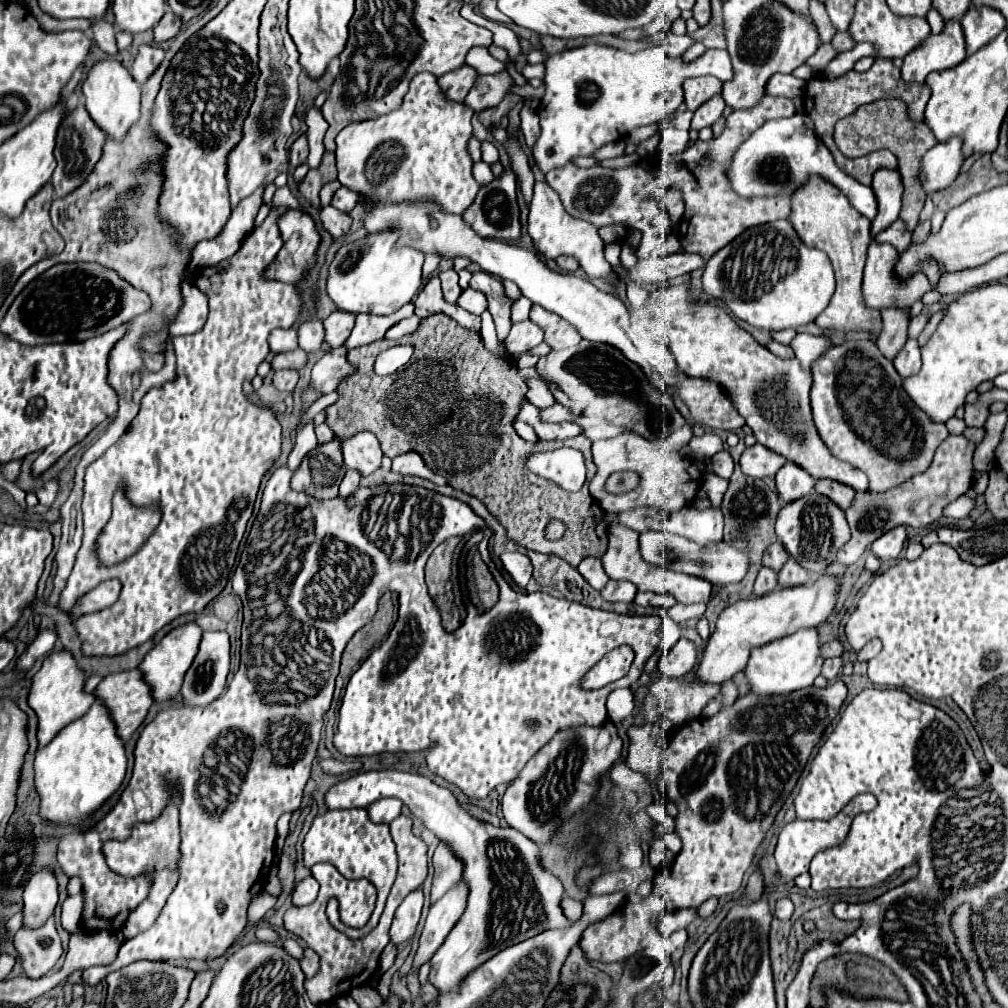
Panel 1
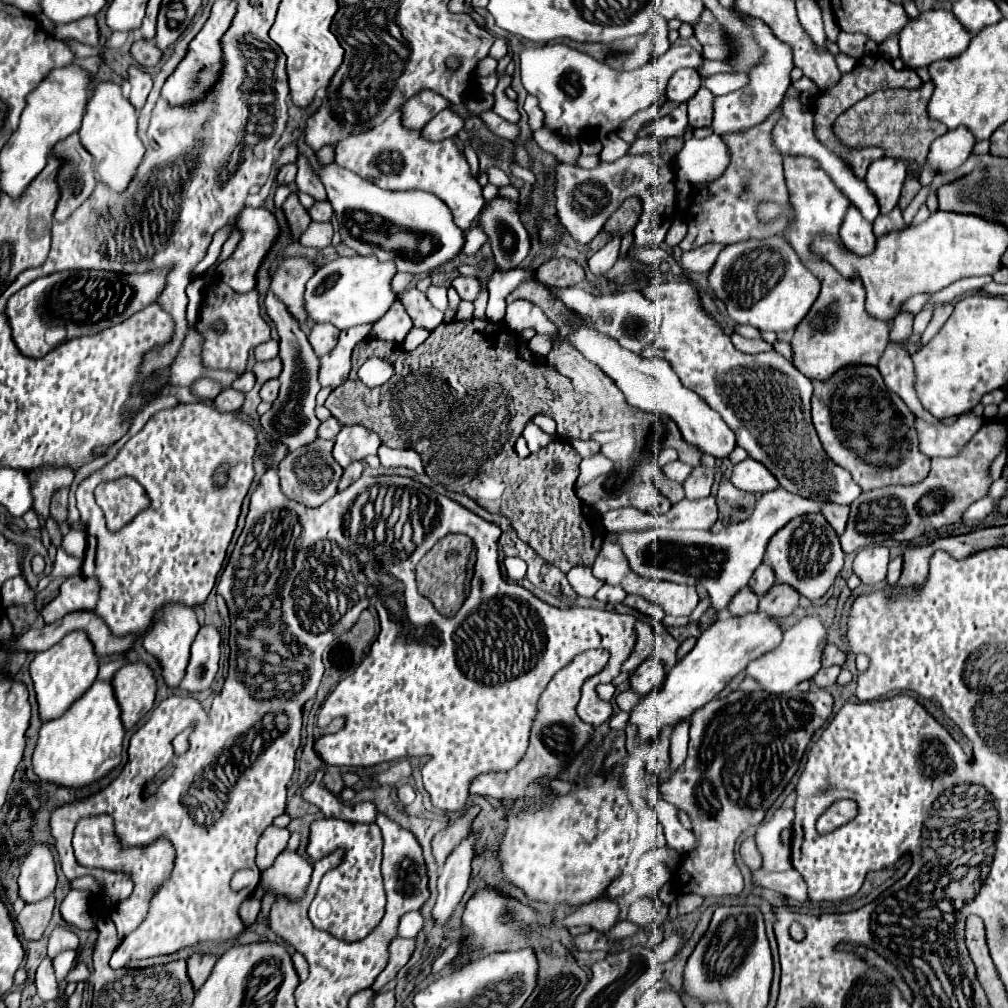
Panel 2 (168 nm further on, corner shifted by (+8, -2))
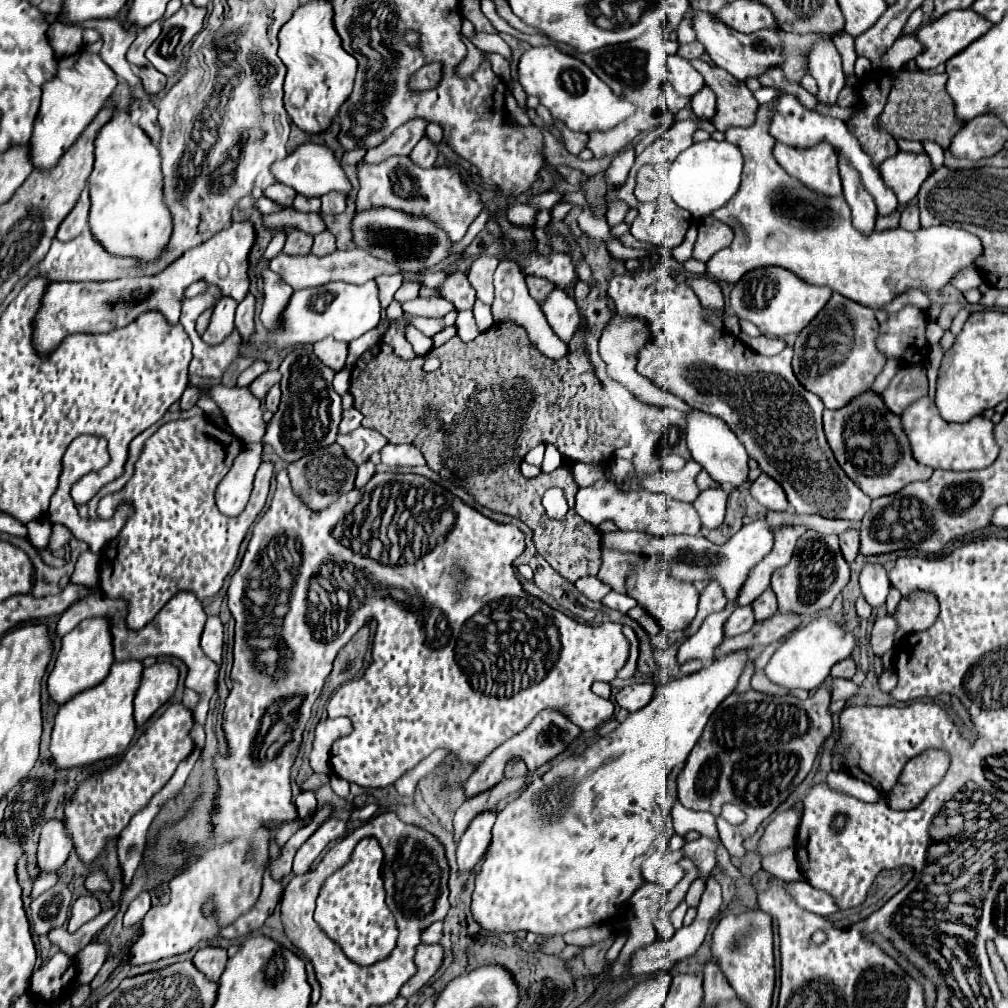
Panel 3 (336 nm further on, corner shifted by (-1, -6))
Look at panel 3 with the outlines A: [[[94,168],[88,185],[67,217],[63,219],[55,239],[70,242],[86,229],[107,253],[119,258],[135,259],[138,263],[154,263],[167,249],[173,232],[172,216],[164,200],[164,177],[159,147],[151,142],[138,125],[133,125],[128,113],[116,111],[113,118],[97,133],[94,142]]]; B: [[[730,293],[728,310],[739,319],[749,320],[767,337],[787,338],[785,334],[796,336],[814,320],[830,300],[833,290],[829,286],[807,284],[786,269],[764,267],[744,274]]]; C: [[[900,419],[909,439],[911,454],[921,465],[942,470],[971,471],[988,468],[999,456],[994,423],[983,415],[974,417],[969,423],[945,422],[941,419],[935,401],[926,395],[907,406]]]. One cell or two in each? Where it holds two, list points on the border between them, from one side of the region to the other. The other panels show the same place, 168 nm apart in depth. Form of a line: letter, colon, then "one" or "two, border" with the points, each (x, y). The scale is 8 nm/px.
A: two, border (87, 186), (89, 201), (88, 228)
B: one
C: one

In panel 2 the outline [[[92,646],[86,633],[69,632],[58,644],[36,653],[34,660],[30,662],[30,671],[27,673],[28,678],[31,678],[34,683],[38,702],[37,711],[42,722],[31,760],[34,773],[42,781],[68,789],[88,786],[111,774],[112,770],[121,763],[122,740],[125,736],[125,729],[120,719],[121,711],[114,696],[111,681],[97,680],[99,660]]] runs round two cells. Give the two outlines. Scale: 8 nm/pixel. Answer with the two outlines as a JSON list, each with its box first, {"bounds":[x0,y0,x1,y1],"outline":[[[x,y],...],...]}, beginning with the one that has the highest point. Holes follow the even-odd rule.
[{"bounds":[30,631,99,723],"outline":[[[81,631],[69,632],[58,644],[47,650],[36,653],[30,662],[31,678],[36,691],[37,711],[42,723],[60,718],[71,708],[73,701],[78,700],[97,679],[99,660],[94,653],[91,640]]]},{"bounds":[31,679,125,789],"outline":[[[96,679],[64,715],[42,723],[31,760],[34,773],[42,781],[68,789],[88,786],[111,774],[120,765],[123,750],[125,729],[120,715],[111,681]]]}]

